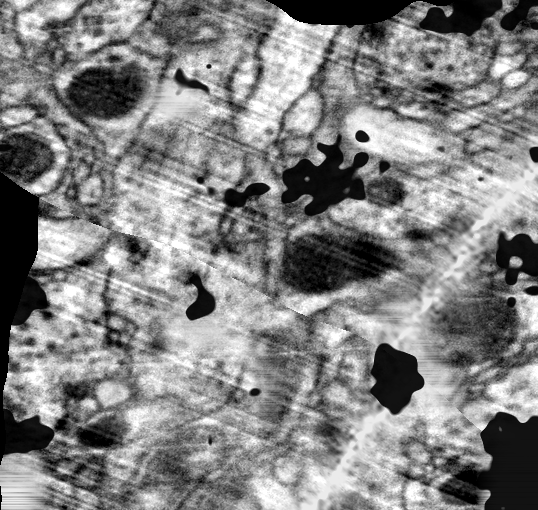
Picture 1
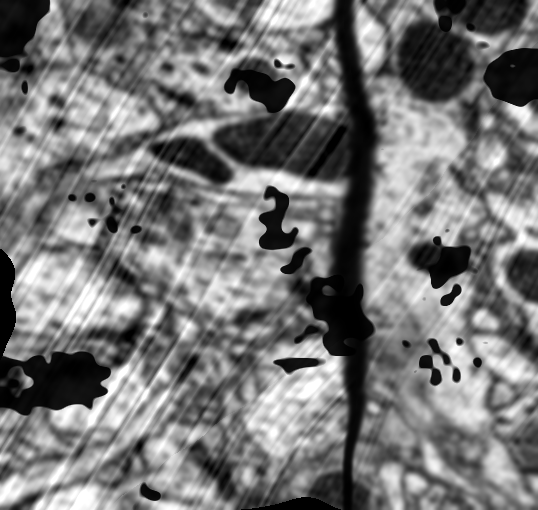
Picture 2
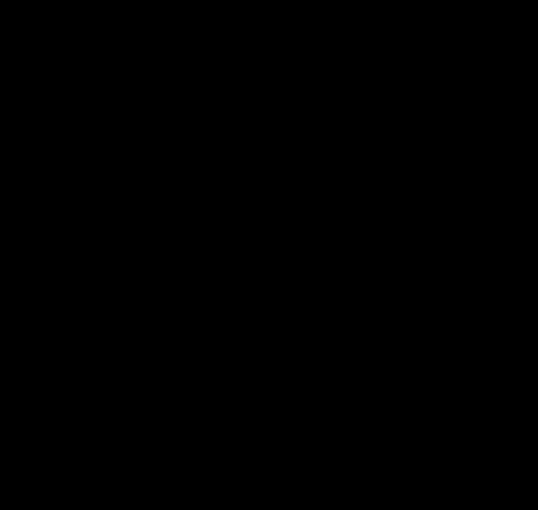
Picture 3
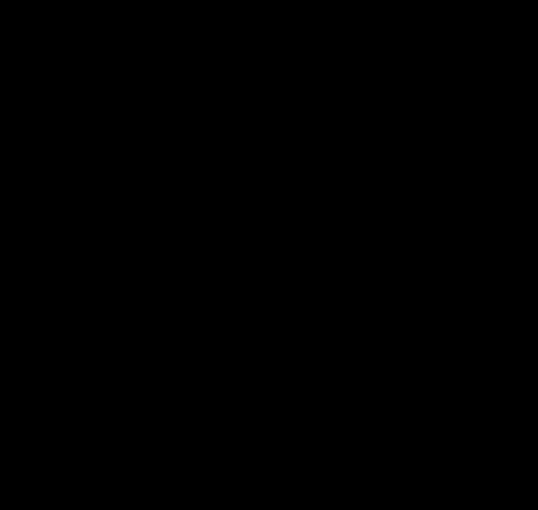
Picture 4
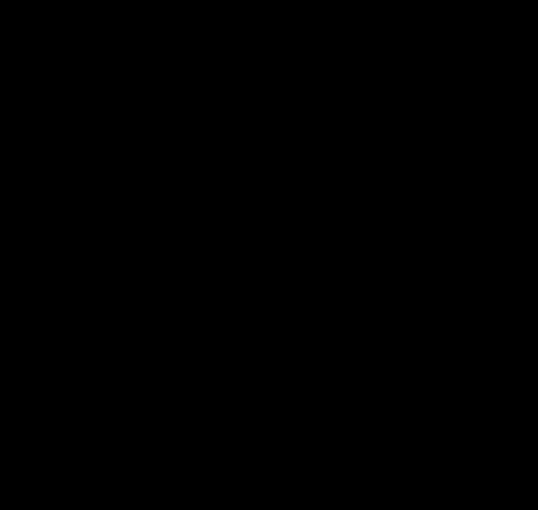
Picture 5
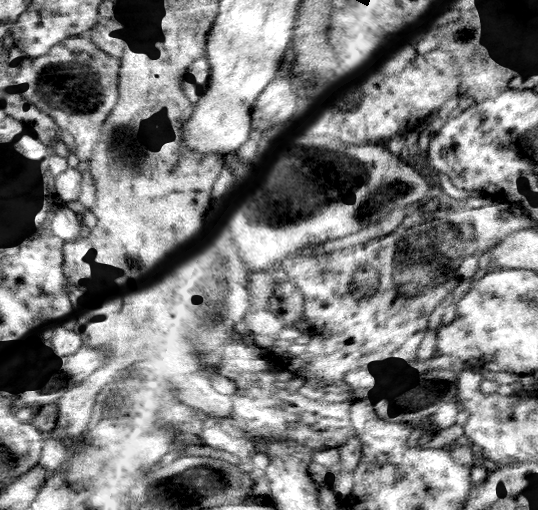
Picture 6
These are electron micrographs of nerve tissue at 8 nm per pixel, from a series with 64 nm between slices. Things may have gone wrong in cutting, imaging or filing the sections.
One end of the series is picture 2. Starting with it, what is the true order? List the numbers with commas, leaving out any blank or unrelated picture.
2, 6, 1

